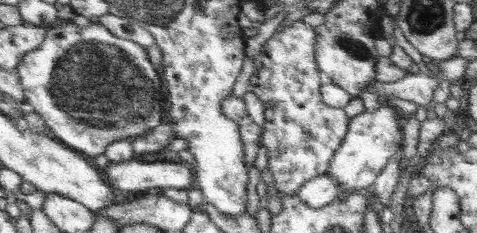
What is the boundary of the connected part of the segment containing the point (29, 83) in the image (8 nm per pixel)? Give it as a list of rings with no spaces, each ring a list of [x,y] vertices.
[[[92,20],[90,27],[78,27],[73,21],[50,28],[44,45],[27,53],[18,67],[26,88],[27,101],[66,145],[91,157],[105,155],[118,140],[132,140],[148,134],[164,123],[164,81],[150,61],[147,47],[116,37],[102,23]]]

